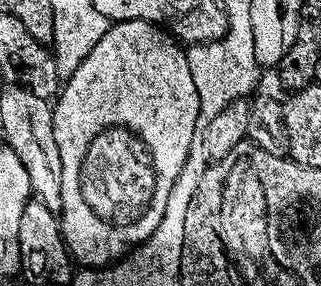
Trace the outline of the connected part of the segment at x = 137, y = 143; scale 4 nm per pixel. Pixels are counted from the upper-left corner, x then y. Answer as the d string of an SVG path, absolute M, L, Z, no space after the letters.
M121 20L108 27L104 36L95 42L93 50L89 50L89 54L81 62L81 66L77 66L77 70L73 70L73 74L66 77L65 83L54 101L51 118L53 122L53 142L57 144L57 154L61 160L59 177L61 178L61 198L63 201L57 209L59 230L63 235L64 245L76 265L88 264L86 266L88 269L99 270L120 258L126 257L132 249L147 241L158 224L163 221L163 215L167 212L169 194L180 181L181 176L179 174L187 162L187 155L191 152L191 143L194 140L196 143L197 129L200 127L199 99L197 98L197 86L193 86L193 74L189 74L186 70L167 72L170 68L182 69L184 64L184 45L160 25L151 24L148 20Z

